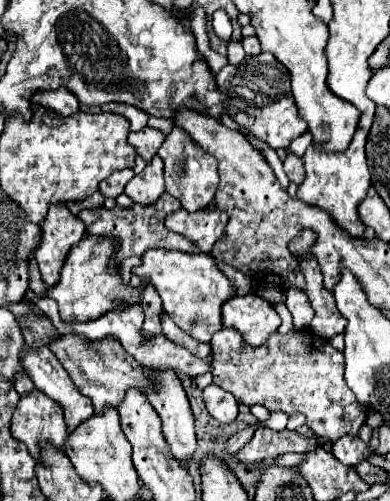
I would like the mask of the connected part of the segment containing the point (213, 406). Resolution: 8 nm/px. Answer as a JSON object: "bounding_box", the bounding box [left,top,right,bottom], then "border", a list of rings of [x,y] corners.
{"bounding_box":[204,384,238,424],"border":[[[210,384],[204,388],[204,402],[206,402],[210,416],[222,424],[230,424],[238,416],[236,398],[230,392],[218,388],[216,384]]]}

